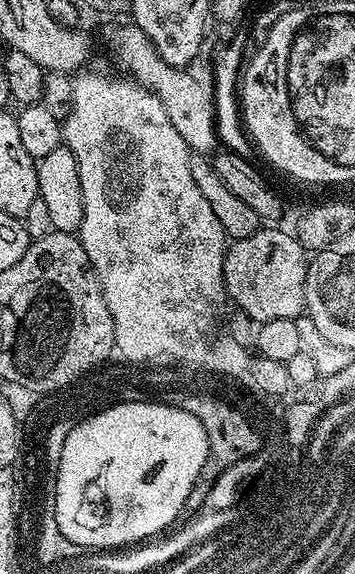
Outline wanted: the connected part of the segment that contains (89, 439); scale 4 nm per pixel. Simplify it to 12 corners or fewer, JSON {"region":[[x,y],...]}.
{"region":[[150,402],[65,438],[68,539],[117,549],[188,506],[209,441]]}

